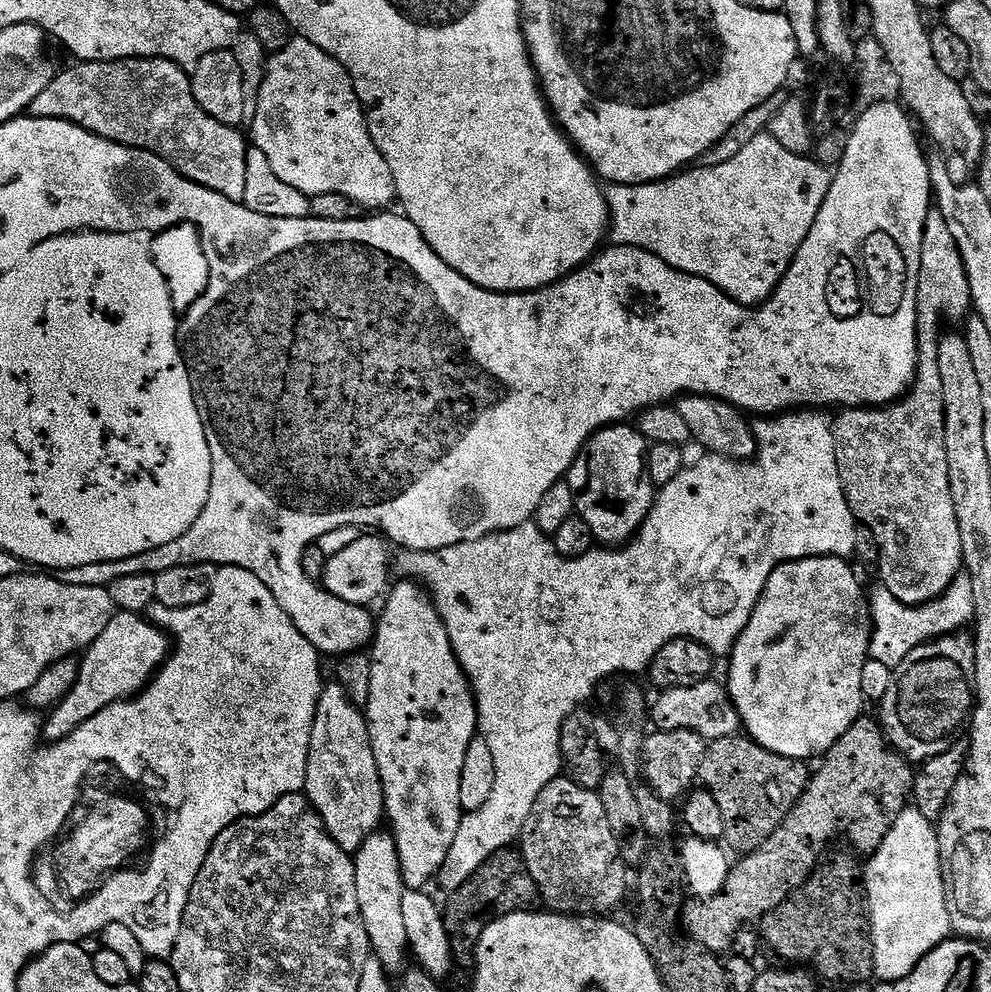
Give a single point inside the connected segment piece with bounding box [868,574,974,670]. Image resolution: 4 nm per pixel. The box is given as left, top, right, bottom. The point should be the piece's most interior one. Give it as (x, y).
(898, 629)

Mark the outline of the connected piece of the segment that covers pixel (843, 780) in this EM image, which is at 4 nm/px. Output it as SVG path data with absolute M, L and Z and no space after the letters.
M861 716L857 719L854 726L827 749L820 763L820 768L808 781L803 799L797 801L790 812L786 813L781 825L770 834L765 844L756 851L747 853L737 864L735 861L731 865L724 889L717 896L692 898L689 899L689 904L687 901L687 911L689 908L690 911L696 912L696 916L685 915L682 928L688 931L687 939L693 945L703 948L706 952L731 953L735 936L740 931L746 926L755 925L755 920L763 921L773 912L781 911L785 907L783 904L788 899L789 903L794 894L799 893L808 883L808 879L825 859L824 847L835 836L844 835L864 858L871 858L882 846L886 834L890 834L894 822L898 822L898 814L902 814L904 809L909 807L910 797L914 792L914 771L911 770L913 767L890 747L875 717Z

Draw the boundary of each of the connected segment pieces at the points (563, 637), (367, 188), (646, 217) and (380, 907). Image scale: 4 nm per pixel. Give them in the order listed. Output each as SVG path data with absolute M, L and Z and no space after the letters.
M531 520L511 528L509 531L484 536L482 539L472 540L470 543L460 543L454 545L454 547L439 548L438 551L432 552L412 552L405 555L408 557L401 562L400 570L406 575L403 577L417 578L423 584L423 587L429 592L439 616L443 618L443 624L447 628L452 649L472 686L473 696L476 698L479 733L483 743L490 748L490 753L494 759L495 778L493 788L487 797L481 801L480 805L482 806L478 810L470 813L467 811L461 817L453 845L450 846L450 851L446 854L446 860L444 860L444 864L440 868L438 883L440 882L440 886L446 891L446 894L456 892L493 854L505 851L519 839L526 818L530 816L534 803L540 797L542 790L552 780L559 779L563 769L560 746L561 730L575 713L573 711L584 703L602 682L600 677L592 676L592 668L588 668L588 620L584 620L584 612L588 612L588 580L592 580L592 576L640 576L640 564L644 564L644 560L640 560L640 552L636 552L633 544L629 543L628 546L632 549L632 552L629 552L626 547L615 550L594 548L580 559L567 560L556 552L556 547L547 536L547 533L541 531L535 521Z
M292 38L289 39L288 44L283 49L271 53L264 69L264 81L259 92L255 93L254 96L254 112L255 108L256 117L252 120L252 136L250 132L251 143L258 150L262 150L266 162L270 162L270 170L274 170L274 174L278 174L278 178L282 178L282 182L286 182L286 186L294 186L294 190L298 190L302 195L309 198L313 196L327 196L329 198L344 196L361 209L368 208L364 210L384 210L391 205L388 204L391 200L393 203L397 199L396 183L390 174L390 166L386 162L386 158L382 158L378 146L372 141L372 136L368 132L368 118L364 105L361 104L358 94L354 90L350 74L333 56L326 54L326 50L314 46L314 42L303 38Z
M765 134L754 138L754 142L748 143L739 154L734 154L734 158L730 158L730 162L713 162L709 168L692 166L687 170L677 172L675 176L669 176L667 180L655 180L652 184L611 185L606 192L611 243L613 245L629 244L635 248L653 252L655 256L662 258L662 262L666 262L672 268L677 268L679 272L708 280L715 288L723 290L737 304L759 306L771 296L782 277L788 273L792 259L798 254L806 234L810 234L810 226L814 226L814 218L818 218L818 210L822 210L822 202L826 202L826 194L832 185L833 173L827 167L813 162L811 159L808 161L808 159L807 155L799 156L786 150L786 146L780 145L771 134Z
M388 830L366 837L360 853L355 853L354 863L358 906L362 922L366 926L366 934L372 943L372 956L380 960L387 973L403 973L406 968L404 959L409 959L410 949L406 938L406 926L402 919L402 898L406 889L396 849L396 837Z

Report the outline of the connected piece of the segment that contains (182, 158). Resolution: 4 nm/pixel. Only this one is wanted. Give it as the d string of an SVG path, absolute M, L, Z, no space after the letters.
M139 56L129 60L90 60L87 62L76 62L73 65L73 68L68 68L65 72L64 69L57 71L56 75L48 81L46 90L42 90L42 94L38 94L38 97L35 98L29 108L29 113L35 119L69 120L72 124L85 128L87 132L93 132L96 136L106 138L115 144L124 144L128 148L150 151L155 156L160 156L163 160L168 161L180 175L187 178L190 182L201 184L203 188L214 190L231 200L243 201L246 194L246 154L250 147L249 141L246 139L245 133L244 136L240 133L241 129L239 127L223 124L214 118L210 118L210 114L206 114L206 110L202 110L202 106L198 106L198 98L194 98L194 90L192 89L192 77L185 69L179 68L173 60L163 60L160 56Z

